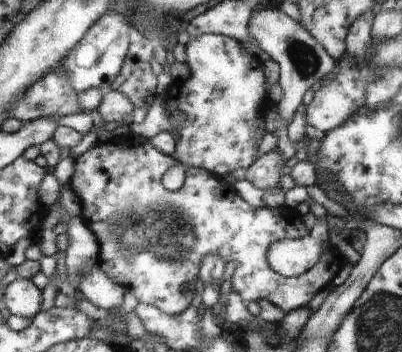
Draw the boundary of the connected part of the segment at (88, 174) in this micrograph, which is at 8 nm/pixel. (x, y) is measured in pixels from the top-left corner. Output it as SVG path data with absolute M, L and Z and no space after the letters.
M130 132L113 137L94 145L74 163L75 171L69 183L82 204L80 217L99 244L98 265L111 281L134 290L140 304L151 304L166 314L181 315L192 304L201 260L210 252L218 252L227 264L236 262L235 273L230 278L232 291L240 295L244 304L266 299L286 314L311 303L319 292L330 285L345 263L345 257L328 243L319 261L307 273L296 278L284 278L275 273L266 258L270 244L284 238L309 235L298 209L249 205L235 191L233 184L193 166L185 169L185 183L180 190L167 191L162 182L163 176L172 167L178 166L178 161L174 155L159 153L144 137Z

